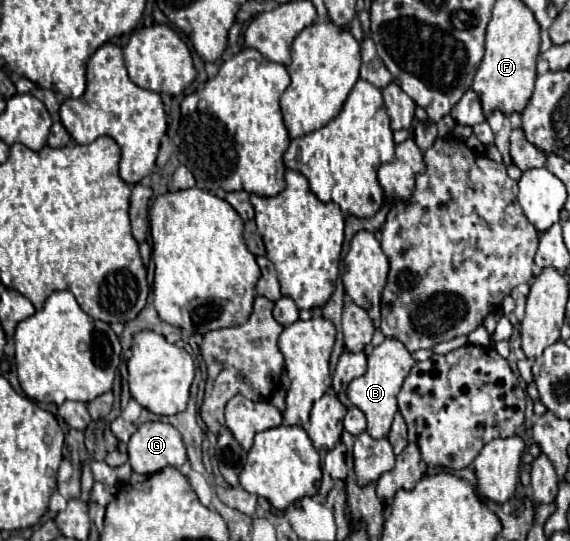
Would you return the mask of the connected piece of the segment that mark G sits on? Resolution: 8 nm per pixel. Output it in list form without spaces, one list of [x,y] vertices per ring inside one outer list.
[[[142,423],[128,441],[130,465],[140,475],[152,475],[172,465],[180,467],[186,457],[182,435],[170,423]]]

